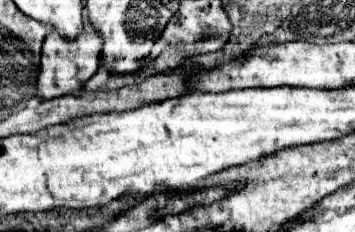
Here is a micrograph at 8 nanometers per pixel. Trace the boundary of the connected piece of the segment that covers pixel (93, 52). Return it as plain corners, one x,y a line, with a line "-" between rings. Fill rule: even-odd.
83,26
81,36
77,36
75,40
63,40
63,36
59,36
55,30
51,30
43,42
41,72
37,78
37,90
39,90
41,98
49,100
55,96
73,94
75,90
81,90
101,64
99,48
103,48
103,38
91,26

